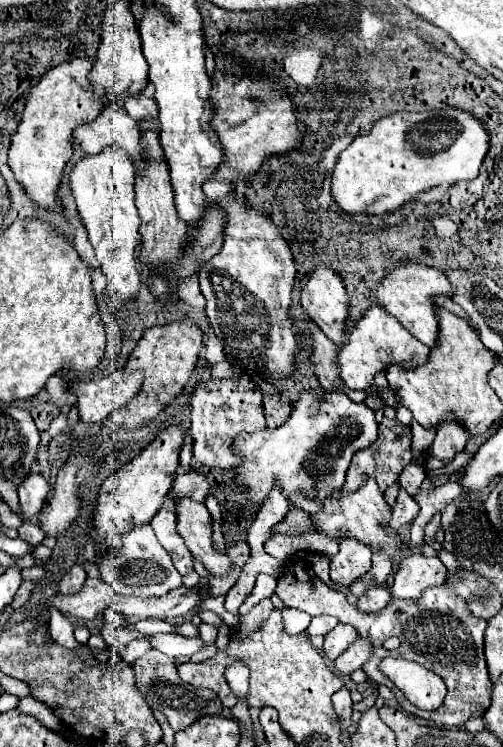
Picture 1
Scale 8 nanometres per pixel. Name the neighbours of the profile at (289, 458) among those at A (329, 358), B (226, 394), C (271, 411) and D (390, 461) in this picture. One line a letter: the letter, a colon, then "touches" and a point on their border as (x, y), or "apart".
A: touches (332, 391)
B: touches (235, 438)
C: touches (282, 423)
D: touches (355, 453)

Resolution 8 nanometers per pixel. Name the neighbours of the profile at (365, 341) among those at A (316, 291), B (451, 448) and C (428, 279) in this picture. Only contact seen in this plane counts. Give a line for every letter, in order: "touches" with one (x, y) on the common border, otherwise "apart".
A: touches (347, 339)
B: apart
C: touches (403, 325)

